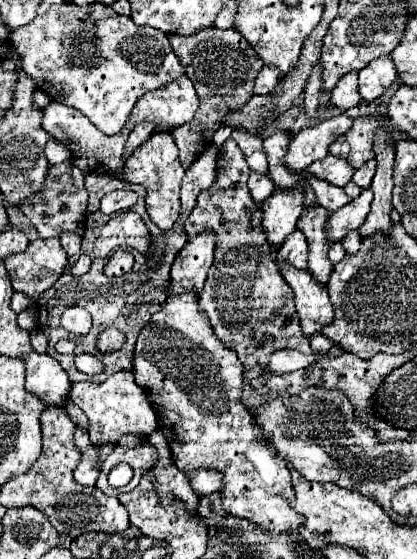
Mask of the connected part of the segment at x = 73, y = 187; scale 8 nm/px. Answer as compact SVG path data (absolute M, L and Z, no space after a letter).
M68 160L50 166L42 192L36 192L32 198L24 198L20 210L32 220L32 224L38 228L38 234L42 238L50 238L50 236L58 236L62 230L76 232L78 222L86 214L86 206L88 206L88 192L84 186L84 174Z

